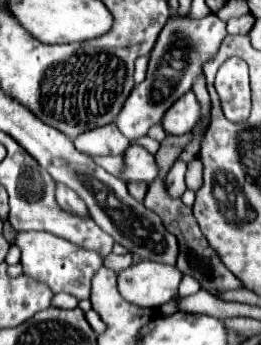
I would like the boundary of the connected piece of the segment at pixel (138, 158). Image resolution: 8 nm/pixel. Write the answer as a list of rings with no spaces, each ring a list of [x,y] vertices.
[[[131,145],[125,149],[123,153],[123,169],[119,179],[123,179],[125,183],[135,183],[135,181],[143,181],[143,183],[151,183],[155,177],[159,175],[155,157],[139,147],[139,145]]]

